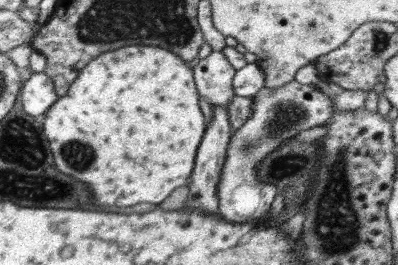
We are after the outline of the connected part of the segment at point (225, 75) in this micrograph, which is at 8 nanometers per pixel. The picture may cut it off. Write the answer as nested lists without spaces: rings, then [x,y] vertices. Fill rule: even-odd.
[[[211,51],[198,61],[195,70],[196,89],[210,105],[226,108],[235,96],[232,89],[232,78],[235,69],[221,51]]]

